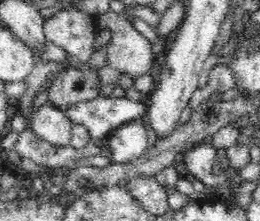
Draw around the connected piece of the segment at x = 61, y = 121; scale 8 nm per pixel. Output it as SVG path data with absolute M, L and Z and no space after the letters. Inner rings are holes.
M50 101L34 112L31 128L38 138L56 146L69 146L72 139L72 122L62 109Z

